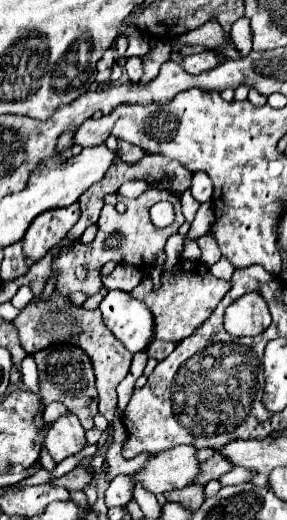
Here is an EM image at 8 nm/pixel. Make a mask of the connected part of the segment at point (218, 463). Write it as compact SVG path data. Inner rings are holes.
M213 454L207 462L201 464L199 476L195 476L195 484L205 486L209 480L217 480L219 476L223 476L225 472L229 472L233 468L233 464L229 460L225 460L221 454Z

